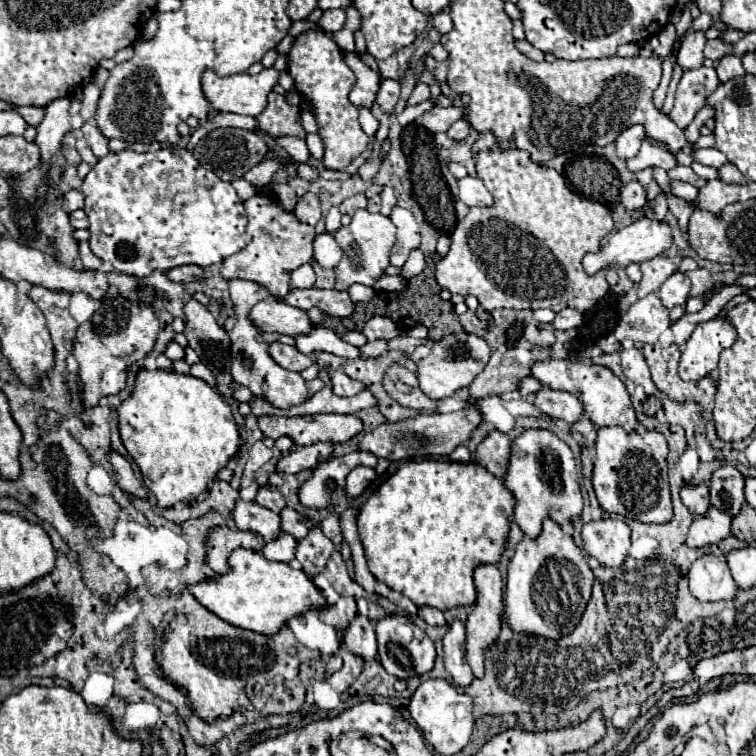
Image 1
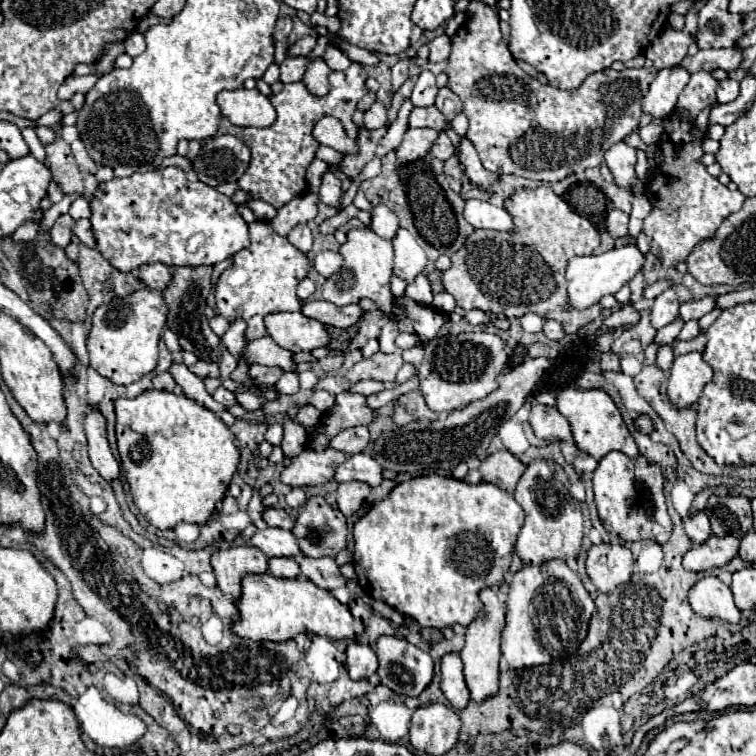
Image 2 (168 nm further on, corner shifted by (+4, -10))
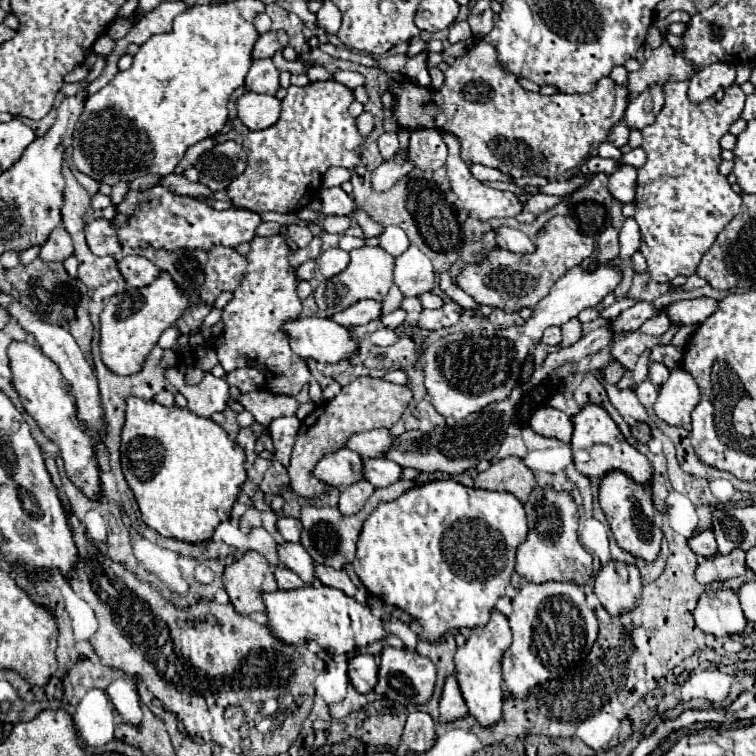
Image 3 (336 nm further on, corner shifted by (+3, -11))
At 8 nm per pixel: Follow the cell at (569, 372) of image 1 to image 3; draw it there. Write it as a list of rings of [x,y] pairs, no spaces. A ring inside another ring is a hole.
[[[588,403],[576,415],[572,415],[572,423],[574,423],[572,455],[574,455],[574,465],[580,473],[584,473],[586,477],[592,479],[592,477],[602,477],[608,471],[620,469],[620,471],[632,475],[632,479],[636,479],[636,483],[650,481],[650,477],[652,477],[650,461],[646,459],[646,455],[642,455],[638,449],[634,449],[624,439],[618,425],[614,423],[614,419],[608,415],[608,411],[602,405]]]

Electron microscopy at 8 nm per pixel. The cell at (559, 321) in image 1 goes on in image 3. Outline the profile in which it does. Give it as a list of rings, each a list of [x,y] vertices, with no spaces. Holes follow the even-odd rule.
[[[548,327],[548,329],[544,331],[542,343],[546,343],[546,345],[560,345],[560,341],[562,341],[560,327]]]

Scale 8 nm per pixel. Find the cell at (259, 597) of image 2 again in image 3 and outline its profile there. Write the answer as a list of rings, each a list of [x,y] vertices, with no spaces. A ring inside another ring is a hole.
[[[304,585],[292,591],[278,589],[272,593],[262,593],[262,601],[266,605],[268,629],[272,637],[288,645],[298,645],[312,639],[330,653],[350,653],[386,637],[380,619],[374,617],[366,605],[360,605],[356,599],[326,585]]]

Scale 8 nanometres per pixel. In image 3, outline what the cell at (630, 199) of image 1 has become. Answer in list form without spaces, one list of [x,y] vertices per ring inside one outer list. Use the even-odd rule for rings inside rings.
[[[606,227],[600,237],[598,237],[598,261],[608,263],[618,257],[618,229],[616,227]]]

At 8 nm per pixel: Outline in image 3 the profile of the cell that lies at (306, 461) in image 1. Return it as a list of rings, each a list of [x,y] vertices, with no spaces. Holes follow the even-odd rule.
[[[350,449],[330,453],[316,463],[312,477],[334,487],[348,487],[362,479],[362,457]]]

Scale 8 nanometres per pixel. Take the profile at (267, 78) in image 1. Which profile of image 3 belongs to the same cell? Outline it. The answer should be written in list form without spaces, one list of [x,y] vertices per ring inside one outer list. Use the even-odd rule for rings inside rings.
[[[244,93],[236,101],[238,119],[250,129],[268,129],[272,127],[280,117],[280,101],[272,95],[260,95],[260,93]]]

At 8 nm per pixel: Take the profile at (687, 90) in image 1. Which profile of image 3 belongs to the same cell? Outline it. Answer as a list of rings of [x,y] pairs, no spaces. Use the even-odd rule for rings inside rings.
[[[712,63],[704,69],[700,69],[692,79],[688,87],[688,97],[692,103],[702,103],[718,89],[726,89],[736,79],[736,67],[730,63]]]

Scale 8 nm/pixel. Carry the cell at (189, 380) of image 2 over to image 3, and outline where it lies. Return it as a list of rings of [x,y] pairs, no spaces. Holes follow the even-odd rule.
[[[268,389],[240,393],[240,397],[236,401],[242,403],[242,407],[246,411],[250,411],[256,417],[256,421],[264,427],[268,427],[278,417],[294,415],[298,409],[298,401],[294,397],[276,395],[276,393],[270,393]]]

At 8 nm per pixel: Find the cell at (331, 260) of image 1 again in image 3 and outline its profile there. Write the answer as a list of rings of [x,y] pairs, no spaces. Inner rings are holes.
[[[328,249],[328,251],[322,251],[318,257],[318,269],[326,279],[344,271],[348,263],[350,263],[350,257],[342,249]]]

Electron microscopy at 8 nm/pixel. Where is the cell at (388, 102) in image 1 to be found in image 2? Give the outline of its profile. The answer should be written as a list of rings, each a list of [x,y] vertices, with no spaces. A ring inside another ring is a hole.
[[[375,102],[367,112],[365,112],[365,122],[363,126],[367,130],[375,130],[375,128],[381,128],[381,126],[387,126],[387,108],[379,102]]]

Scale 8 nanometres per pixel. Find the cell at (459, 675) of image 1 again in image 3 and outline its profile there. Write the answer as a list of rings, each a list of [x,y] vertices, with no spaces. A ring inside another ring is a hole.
[[[448,675],[440,699],[440,721],[454,721],[466,715],[468,715],[468,707],[458,687],[458,681],[454,675]]]

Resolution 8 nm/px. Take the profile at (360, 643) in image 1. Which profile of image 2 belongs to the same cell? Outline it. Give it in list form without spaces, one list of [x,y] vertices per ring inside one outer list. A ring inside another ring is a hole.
[[[355,640],[347,646],[347,662],[345,668],[353,680],[363,680],[375,674],[377,670],[377,656],[369,644],[359,644]]]

